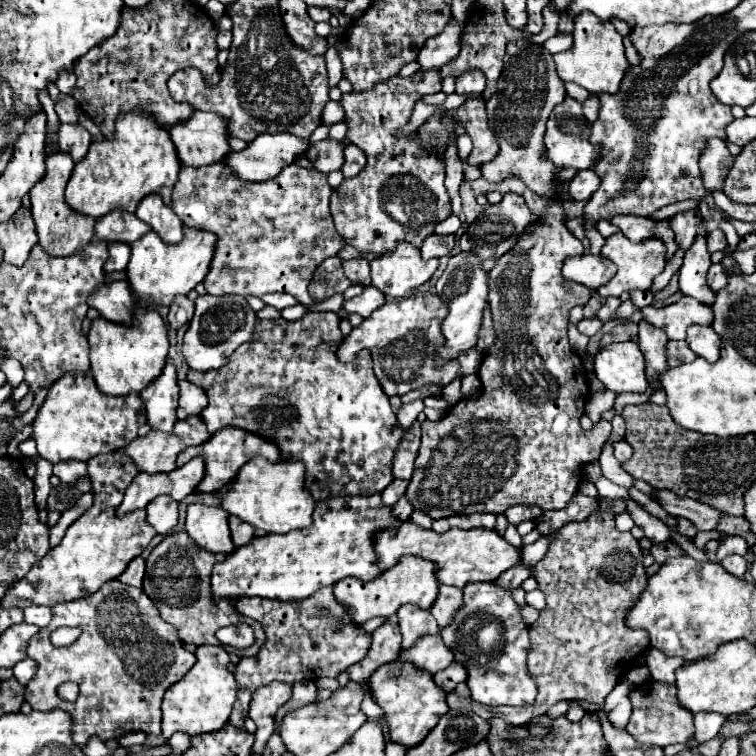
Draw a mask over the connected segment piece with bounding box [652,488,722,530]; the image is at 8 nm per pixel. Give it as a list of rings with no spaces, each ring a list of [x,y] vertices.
[[[654,490],[652,496],[658,500],[658,504],[668,512],[668,514],[674,514],[674,516],[682,516],[682,518],[688,518],[698,530],[712,530],[716,528],[722,512],[720,510],[714,510],[702,502],[696,502],[696,500],[690,500],[690,498],[680,498],[676,496],[674,492],[670,490]]]

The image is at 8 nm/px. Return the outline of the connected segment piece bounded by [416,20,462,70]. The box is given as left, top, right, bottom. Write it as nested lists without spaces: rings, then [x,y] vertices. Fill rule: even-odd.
[[[452,20],[444,28],[444,32],[438,34],[438,38],[426,40],[416,60],[420,64],[420,70],[432,70],[432,68],[440,68],[442,64],[448,64],[460,50],[460,32],[462,26],[458,26]]]

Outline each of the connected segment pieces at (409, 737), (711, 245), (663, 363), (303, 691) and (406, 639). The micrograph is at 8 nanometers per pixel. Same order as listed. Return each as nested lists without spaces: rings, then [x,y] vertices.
[[[402,660],[378,668],[368,684],[374,702],[384,710],[382,722],[388,726],[390,740],[406,748],[418,746],[418,742],[422,742],[422,738],[426,738],[426,734],[436,726],[438,718],[450,710],[446,704],[446,692],[438,690],[432,676],[422,670],[414,670],[414,666]]]
[[[712,230],[706,238],[708,242],[708,250],[710,252],[716,252],[716,250],[724,250],[728,244],[726,244],[726,238],[724,238],[724,232],[722,230]]]
[[[640,322],[640,350],[646,358],[646,376],[648,376],[648,382],[654,390],[660,388],[658,382],[654,382],[654,378],[660,378],[660,374],[664,374],[670,366],[668,366],[668,358],[666,358],[666,334],[654,326],[650,326],[648,322]]]
[[[298,682],[298,684],[294,684],[292,700],[290,700],[286,706],[282,706],[275,716],[277,726],[282,724],[282,718],[284,718],[284,714],[286,714],[288,710],[294,710],[294,708],[298,708],[298,706],[310,704],[310,702],[314,702],[314,700],[316,700],[316,684],[314,684],[314,682]]]
[[[406,604],[398,610],[398,624],[402,630],[402,648],[414,646],[422,636],[438,634],[440,626],[434,622],[434,616],[428,610],[420,610],[414,604]]]

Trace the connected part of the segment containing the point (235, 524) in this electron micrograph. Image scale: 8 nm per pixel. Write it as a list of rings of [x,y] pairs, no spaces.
[[[230,516],[230,530],[232,530],[232,540],[236,548],[248,544],[254,538],[254,528],[250,528],[246,522],[242,522],[238,516]]]

